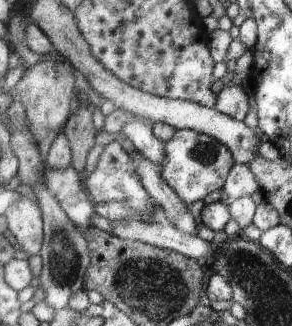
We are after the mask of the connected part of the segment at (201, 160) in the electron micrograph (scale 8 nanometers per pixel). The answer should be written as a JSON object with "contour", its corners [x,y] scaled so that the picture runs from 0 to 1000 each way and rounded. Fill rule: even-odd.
{"contour":[[[599,396],[579,433],[551,439],[551,549],[599,586],[599,595],[644,635],[702,598],[760,583],[777,531],[805,509],[788,460],[743,426],[647,396]]]}

